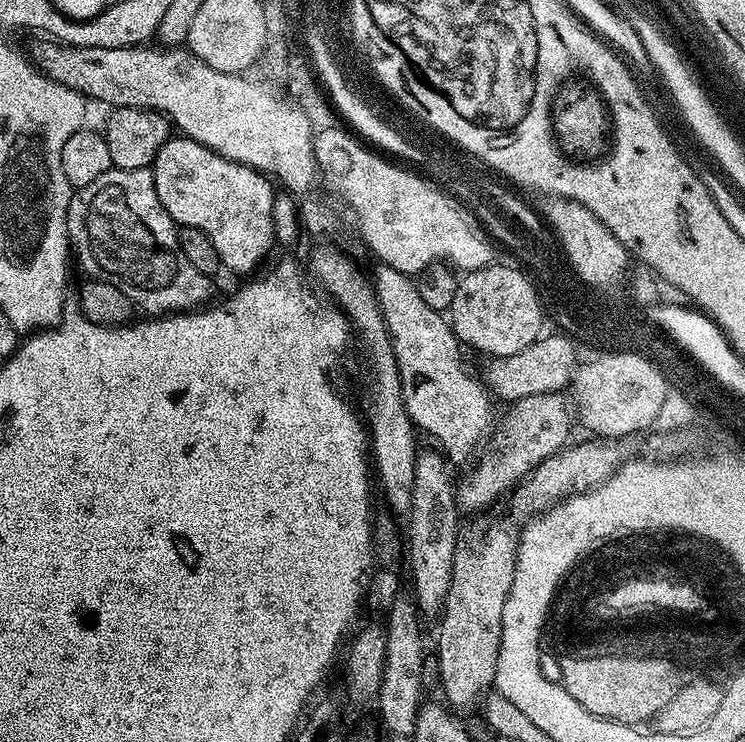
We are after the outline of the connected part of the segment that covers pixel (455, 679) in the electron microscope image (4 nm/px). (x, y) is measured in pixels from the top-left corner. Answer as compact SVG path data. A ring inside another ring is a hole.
M608 438L587 439L581 444L573 443L561 452L555 452L518 487L512 489L507 504L513 521L494 521L489 528L474 533L466 542L464 540L462 550L457 551L452 585L449 586L442 619L439 621L440 684L444 687L443 699L447 707L457 713L472 712L475 708L477 711L496 683L502 642L502 614L506 610L510 586L514 586L516 555L520 545L521 529L518 526L547 512L553 504L559 504L569 496L598 487L616 473L618 459L616 448L612 445L615 443Z

